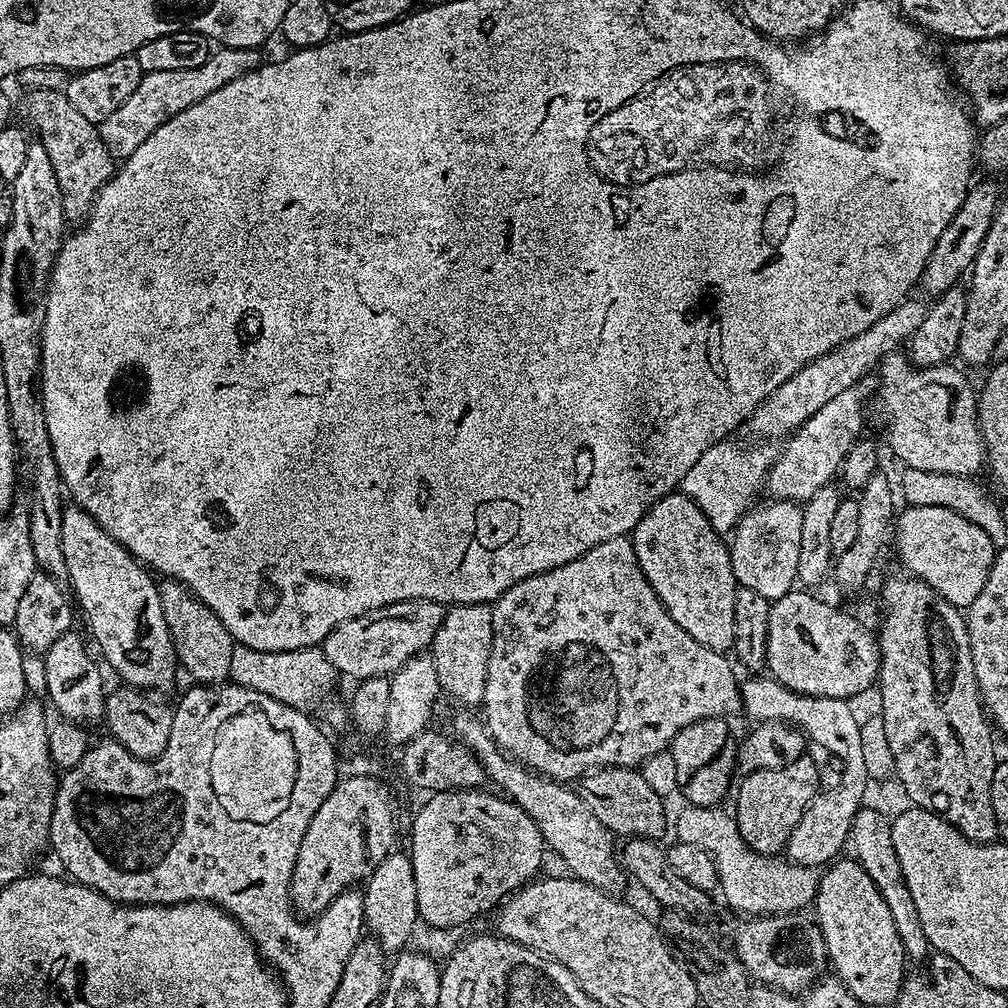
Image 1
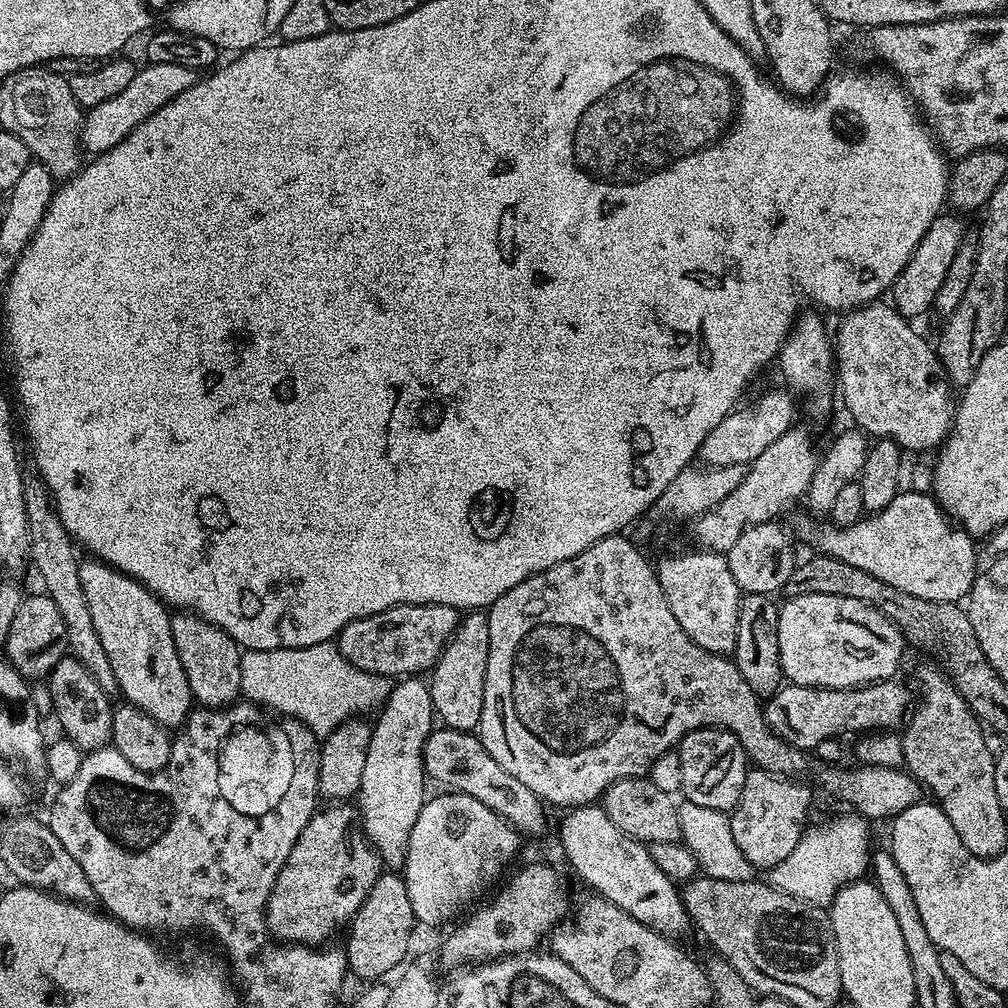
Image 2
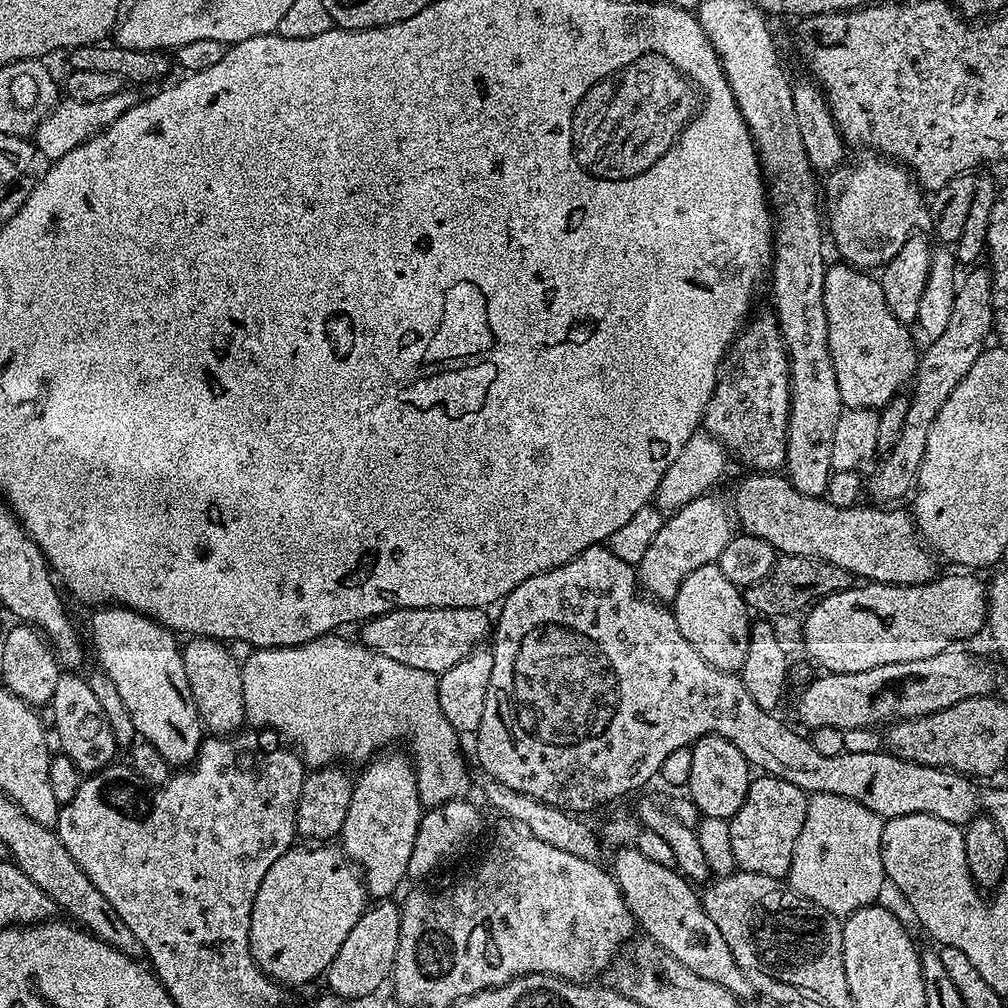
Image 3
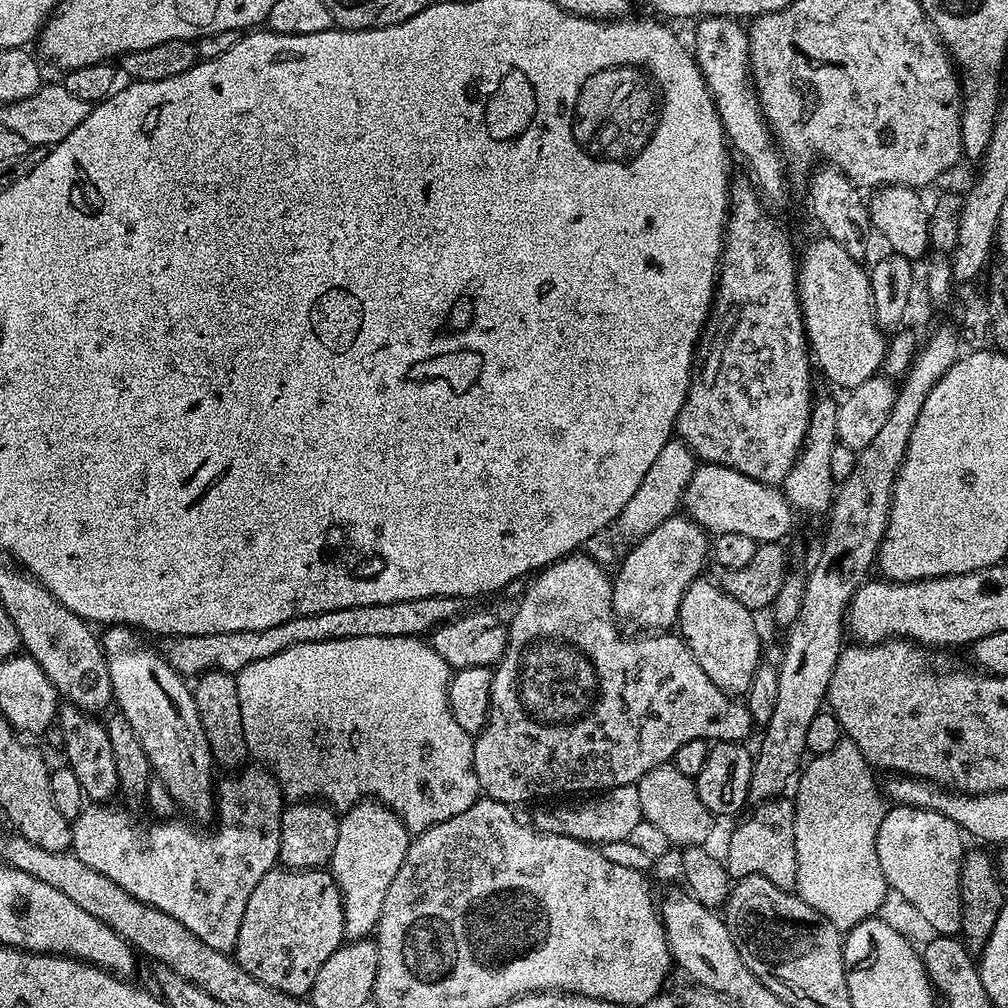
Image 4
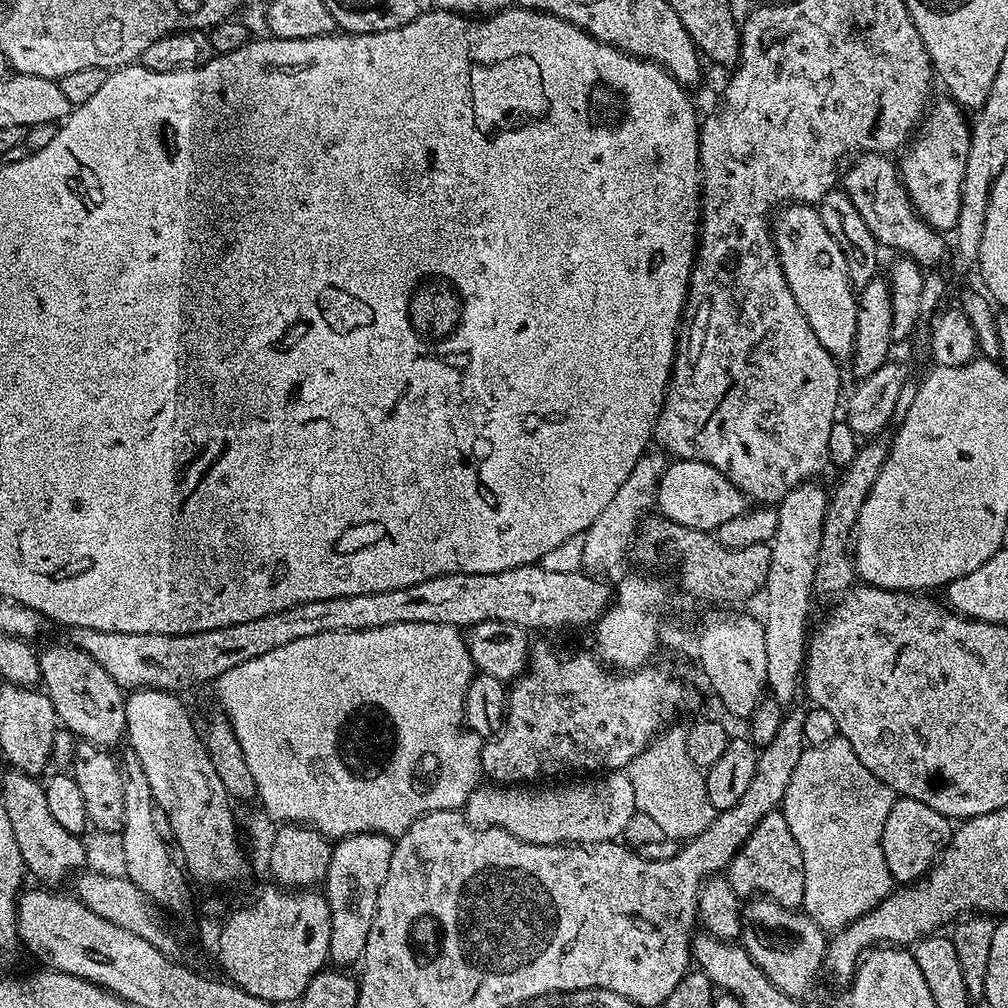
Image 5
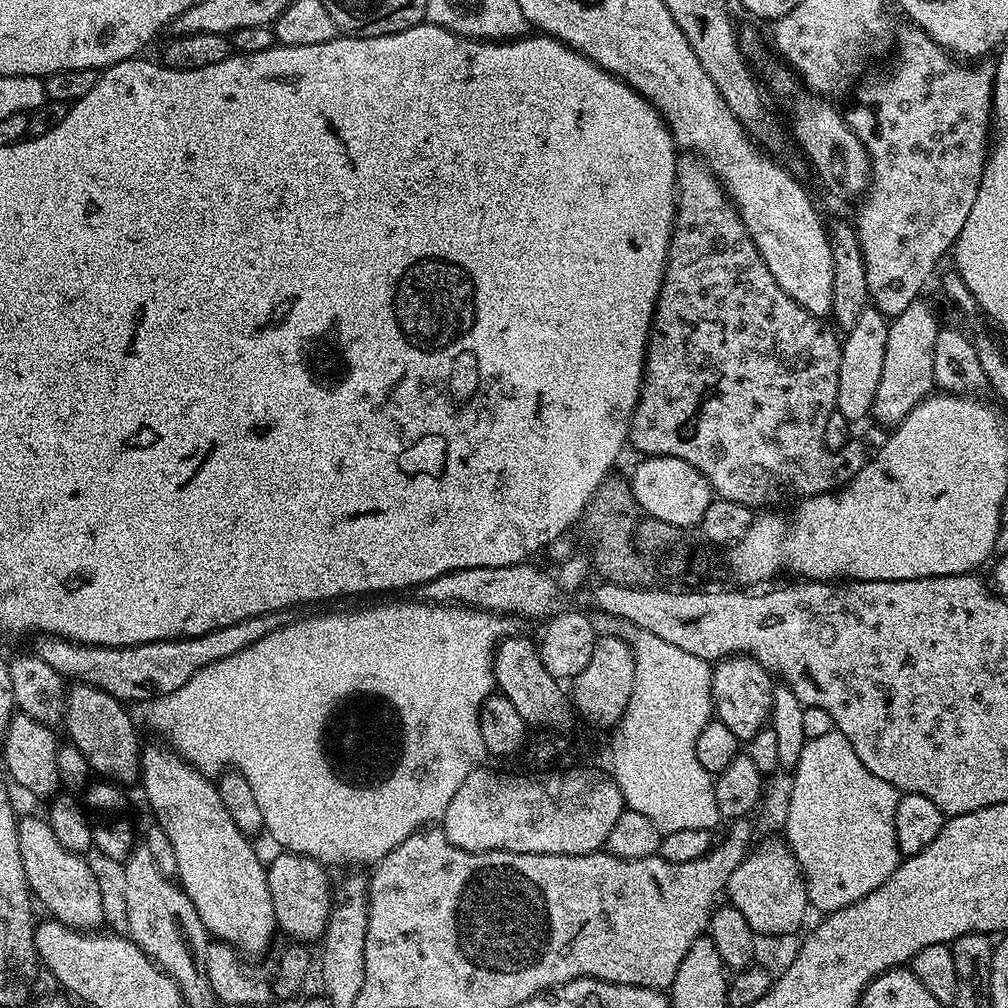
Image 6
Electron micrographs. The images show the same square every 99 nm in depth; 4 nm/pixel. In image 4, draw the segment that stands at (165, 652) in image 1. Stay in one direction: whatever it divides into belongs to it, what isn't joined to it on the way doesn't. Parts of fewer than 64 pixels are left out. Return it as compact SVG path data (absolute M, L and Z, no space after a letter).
M123 624L105 627L102 632L104 660L110 670L112 698L115 707L134 726L134 734L142 741L142 750L146 750L146 758L150 762L155 779L161 780L170 790L177 809L182 813L189 812L191 819L211 821L214 816L214 780L212 784L212 768L214 761L212 751L206 742L206 730L202 730L202 718L198 718L198 706L192 697L189 681L170 667L159 651L147 648L140 641L141 633Z

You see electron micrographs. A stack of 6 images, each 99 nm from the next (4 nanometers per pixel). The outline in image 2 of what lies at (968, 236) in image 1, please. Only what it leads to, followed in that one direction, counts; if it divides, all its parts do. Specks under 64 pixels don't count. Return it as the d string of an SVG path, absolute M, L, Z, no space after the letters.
M941 214L936 217L934 222L930 222L930 226L926 230L926 234L922 234L910 262L906 262L906 266L898 274L896 281L892 283L890 303L905 318L920 316L928 307L931 309L936 303L938 286L942 286L942 278L945 278L950 262L958 252L960 241L966 235L965 229L960 229L959 222L955 220L957 217L952 216Z

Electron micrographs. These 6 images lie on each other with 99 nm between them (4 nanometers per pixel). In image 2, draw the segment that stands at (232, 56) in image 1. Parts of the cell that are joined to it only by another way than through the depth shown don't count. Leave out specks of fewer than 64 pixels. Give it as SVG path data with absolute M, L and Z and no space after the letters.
M170 62L145 63L143 67L134 74L134 82L130 82L130 86L122 90L122 94L114 94L114 98L106 98L106 102L98 102L98 106L83 113L78 143L85 153L99 154L118 146L118 142L122 142L122 138L126 138L138 125L146 122L150 114L166 106L166 102L185 92L198 79L193 69L186 66L170 66Z

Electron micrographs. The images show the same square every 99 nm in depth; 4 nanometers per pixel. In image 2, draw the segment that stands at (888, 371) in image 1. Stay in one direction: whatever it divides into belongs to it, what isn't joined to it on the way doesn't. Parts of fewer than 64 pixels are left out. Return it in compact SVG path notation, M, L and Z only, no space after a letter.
M873 302L870 304L862 304L851 309L847 313L848 316L840 324L840 329L834 332L834 372L838 377L838 396L844 399L844 404L848 407L850 415L856 419L854 422L857 429L863 430L869 437L883 438L893 440L895 444L899 444L901 449L912 452L924 452L927 448L935 449L937 445L943 441L944 437L950 431L952 417L954 415L953 401L948 401L948 388L950 389L949 381L944 375L944 367L940 364L940 358L935 347L932 348L911 328L909 321L901 316L891 303L888 302Z

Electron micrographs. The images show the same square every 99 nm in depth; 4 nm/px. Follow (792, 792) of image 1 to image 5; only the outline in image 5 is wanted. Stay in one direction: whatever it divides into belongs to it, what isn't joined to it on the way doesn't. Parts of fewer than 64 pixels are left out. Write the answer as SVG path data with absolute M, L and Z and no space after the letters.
M783 811L766 814L766 818L754 826L754 834L746 838L729 862L726 877L740 898L772 900L782 908L799 909L803 905L806 870L802 866L802 850L798 850L798 842L794 842L794 834L790 834L788 818Z

